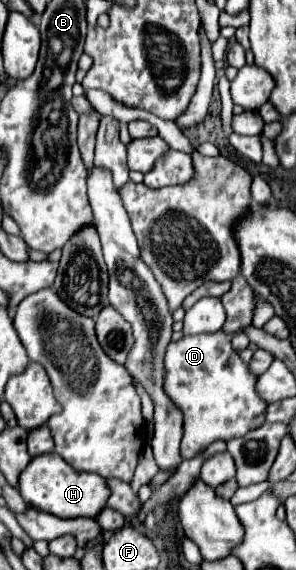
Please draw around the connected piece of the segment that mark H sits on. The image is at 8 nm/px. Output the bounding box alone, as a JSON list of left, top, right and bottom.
[18,452,110,518]

